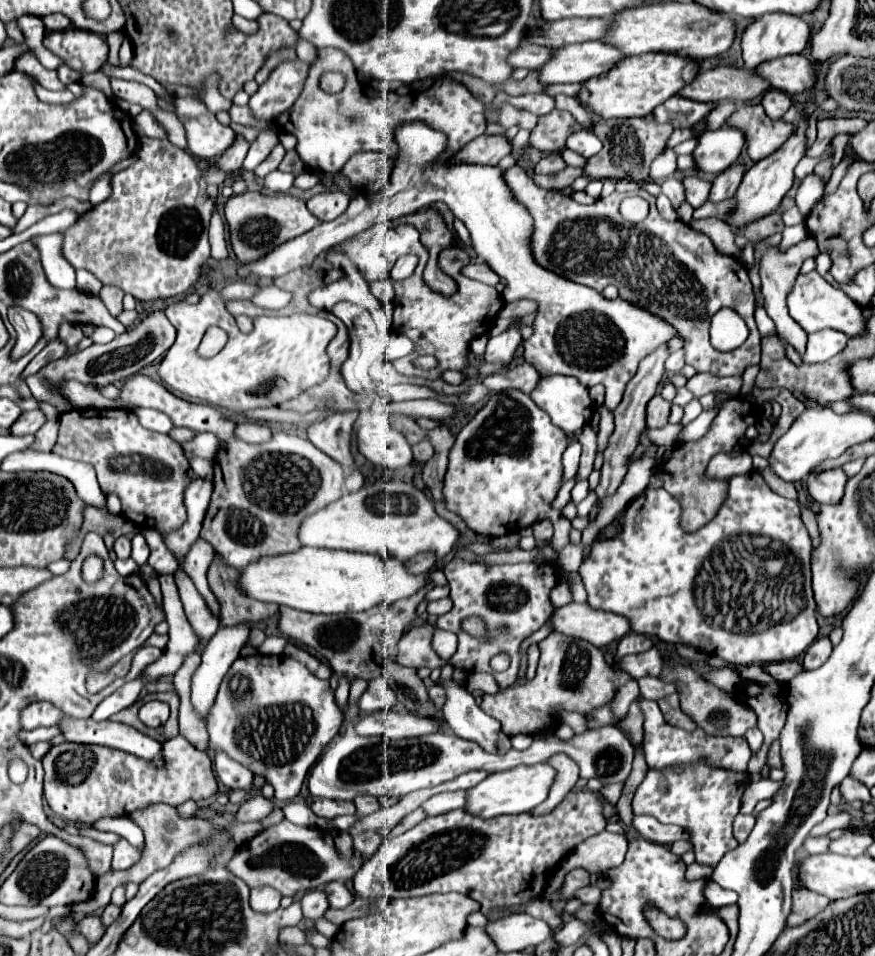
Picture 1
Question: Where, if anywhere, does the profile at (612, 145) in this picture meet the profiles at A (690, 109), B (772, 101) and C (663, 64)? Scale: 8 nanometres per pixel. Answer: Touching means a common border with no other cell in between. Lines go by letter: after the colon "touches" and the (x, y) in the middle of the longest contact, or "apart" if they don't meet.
A: touches (662, 123)
B: apart
C: touches (622, 117)

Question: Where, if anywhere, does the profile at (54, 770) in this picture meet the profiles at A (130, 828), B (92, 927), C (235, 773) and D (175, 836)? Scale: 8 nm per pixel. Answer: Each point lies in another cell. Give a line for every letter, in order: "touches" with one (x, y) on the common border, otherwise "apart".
A: touches (110, 817)
B: apart
C: touches (214, 772)
D: touches (156, 804)

